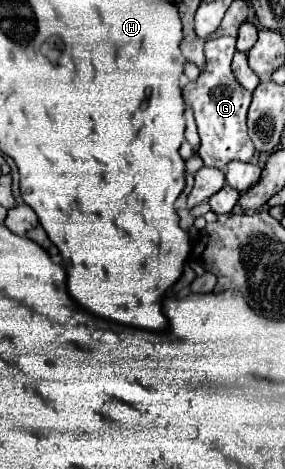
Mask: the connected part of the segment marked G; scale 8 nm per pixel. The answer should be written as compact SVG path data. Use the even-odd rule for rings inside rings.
M222 36L206 40L206 70L198 76L196 82L182 86L182 96L188 108L194 112L194 120L200 134L198 154L204 160L204 166L224 170L228 162L250 162L254 156L254 144L246 132L246 112L252 100L252 94L244 90L230 70L232 56L236 52L236 38Z

